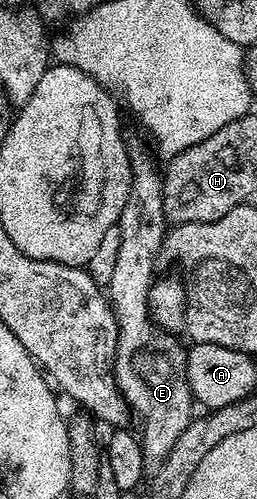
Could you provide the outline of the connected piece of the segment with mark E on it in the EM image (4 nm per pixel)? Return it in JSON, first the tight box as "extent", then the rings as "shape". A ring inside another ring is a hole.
{"extent":[106,151,194,466],"shape":[[[133,151],[132,185],[130,194],[126,198],[126,206],[118,209],[120,221],[120,245],[118,258],[114,258],[114,274],[106,285],[106,295],[112,306],[112,313],[116,316],[116,359],[112,366],[112,375],[116,377],[116,387],[128,404],[131,415],[140,419],[138,431],[141,450],[149,465],[159,466],[170,454],[170,450],[179,435],[190,426],[194,419],[194,401],[190,382],[186,378],[186,358],[188,353],[185,345],[180,345],[171,332],[161,332],[148,317],[148,292],[152,289],[156,268],[156,258],[160,258],[166,239],[166,221],[164,219],[164,181],[161,173],[156,172],[152,160],[144,152]]]}

